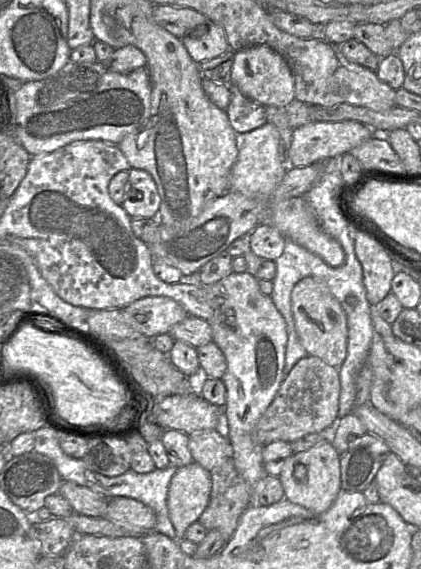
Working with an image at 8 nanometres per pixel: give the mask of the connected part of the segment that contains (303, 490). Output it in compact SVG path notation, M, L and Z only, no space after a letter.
M321 443L305 452L288 458L278 479L283 487L284 499L315 514L327 511L341 493L340 457L332 443Z

